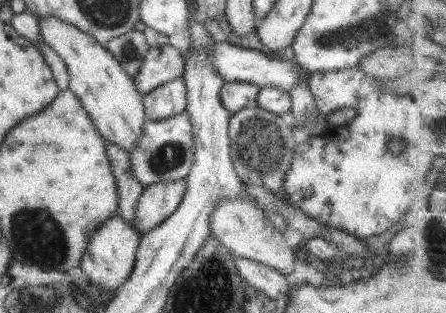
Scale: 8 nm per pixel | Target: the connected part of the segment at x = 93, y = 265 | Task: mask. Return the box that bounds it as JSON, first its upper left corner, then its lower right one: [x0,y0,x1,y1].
[79,215,141,293]

